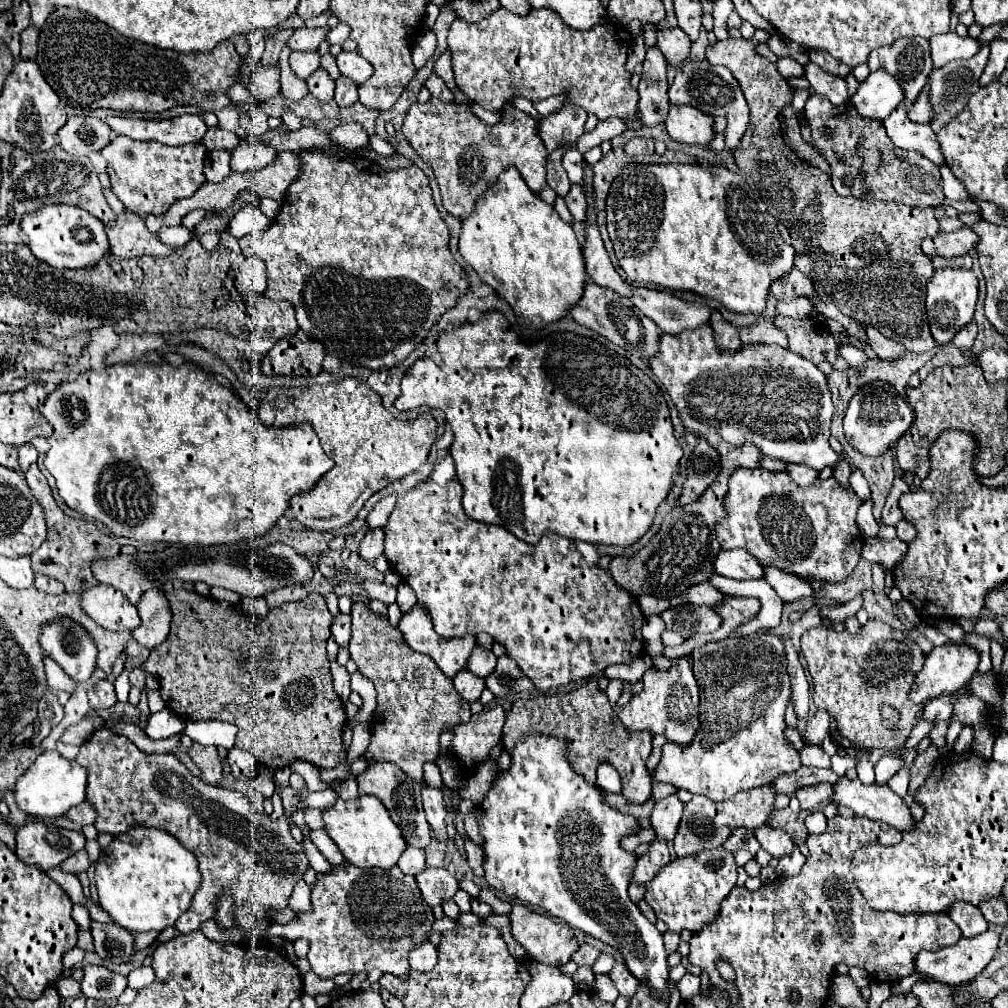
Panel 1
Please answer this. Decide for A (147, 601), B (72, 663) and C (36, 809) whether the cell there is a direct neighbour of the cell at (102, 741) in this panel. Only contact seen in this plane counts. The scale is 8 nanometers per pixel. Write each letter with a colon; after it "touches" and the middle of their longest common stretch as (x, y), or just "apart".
A: apart
B: apart
C: touches (86, 777)

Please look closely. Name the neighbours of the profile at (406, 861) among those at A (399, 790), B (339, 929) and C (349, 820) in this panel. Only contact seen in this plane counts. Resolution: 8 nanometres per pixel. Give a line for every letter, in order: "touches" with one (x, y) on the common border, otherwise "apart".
A: touches (416, 846)
B: touches (404, 873)
C: touches (400, 855)

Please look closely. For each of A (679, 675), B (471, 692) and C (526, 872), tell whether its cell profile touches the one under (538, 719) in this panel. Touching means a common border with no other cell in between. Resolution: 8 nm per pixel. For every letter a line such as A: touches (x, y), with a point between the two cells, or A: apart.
A: touches (622, 721)
B: apart
C: touches (565, 752)

